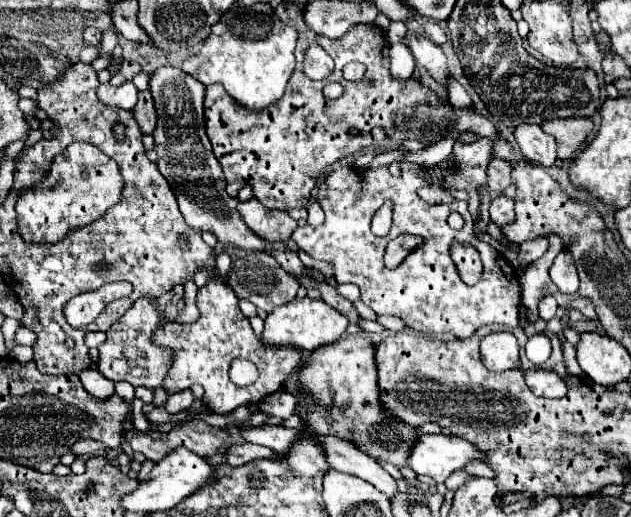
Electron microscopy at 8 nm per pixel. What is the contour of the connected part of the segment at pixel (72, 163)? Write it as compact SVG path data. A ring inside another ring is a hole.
M73 142L67 150L55 156L49 174L37 184L17 194L17 224L19 234L27 242L55 244L67 236L71 228L87 226L101 218L115 202L119 202L123 190L123 178L117 164L107 158L97 146L85 142Z

